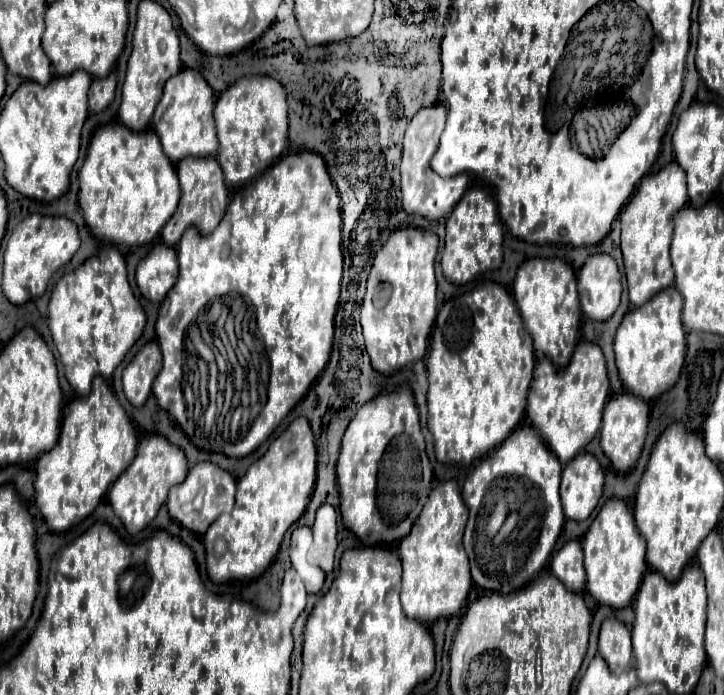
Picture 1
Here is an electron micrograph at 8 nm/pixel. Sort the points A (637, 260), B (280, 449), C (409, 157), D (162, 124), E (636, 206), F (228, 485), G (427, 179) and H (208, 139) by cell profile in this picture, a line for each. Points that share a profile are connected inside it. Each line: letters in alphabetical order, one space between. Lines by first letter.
A E
B
C G
D H
F

